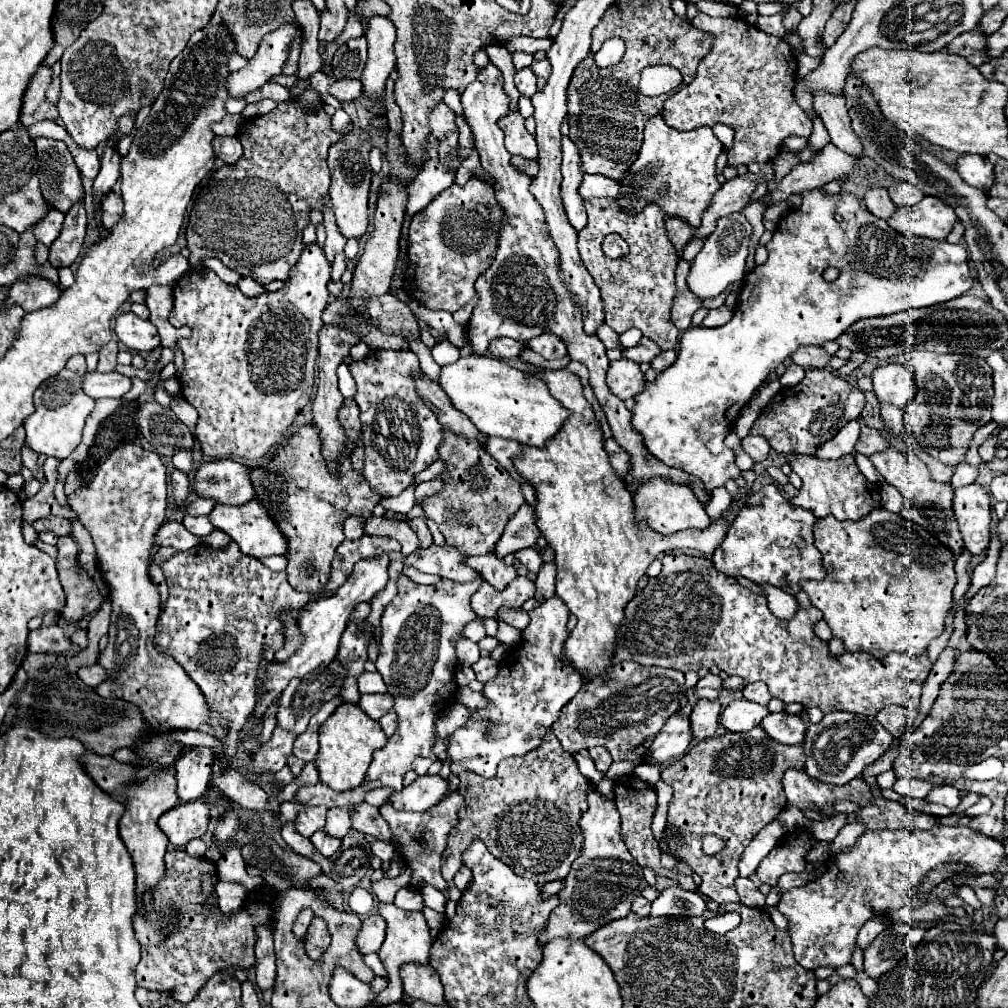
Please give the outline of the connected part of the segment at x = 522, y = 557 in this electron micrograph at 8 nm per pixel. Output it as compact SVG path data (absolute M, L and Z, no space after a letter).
M522 549L522 551L518 551L516 555L514 555L522 565L526 565L530 571L538 571L540 567L542 567L542 557L540 557L540 553L538 553L538 549Z

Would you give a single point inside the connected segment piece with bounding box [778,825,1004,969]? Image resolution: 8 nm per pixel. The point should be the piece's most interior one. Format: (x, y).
(877, 874)

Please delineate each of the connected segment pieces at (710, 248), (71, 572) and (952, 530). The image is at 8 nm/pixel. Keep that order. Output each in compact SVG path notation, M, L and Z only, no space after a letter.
M732 213L732 215L726 215L718 221L716 231L710 235L710 239L706 239L704 247L694 257L690 271L688 271L688 277L686 277L688 289L698 299L718 297L730 283L744 279L750 233L752 233L752 225L746 221L746 217L742 213Z
M70 535L58 537L56 549L58 549L58 559L56 559L58 579L62 581L66 593L66 607L62 615L66 623L78 623L84 617L88 617L88 613L100 609L102 595L98 593L98 587L86 575L86 571L82 571L76 563L78 555L76 541Z
M892 447L886 449L884 453L872 455L870 461L874 463L874 467L882 473L882 477L890 485L898 487L898 491L906 499L906 507L902 509L902 517L918 523L922 529L926 529L932 537L936 537L944 547L954 551L954 555L958 557L964 551L964 543L962 543L962 533L958 529L958 523L956 523L954 511L952 511L952 487L946 483L932 481L930 471L924 461L908 459L904 453L898 453Z

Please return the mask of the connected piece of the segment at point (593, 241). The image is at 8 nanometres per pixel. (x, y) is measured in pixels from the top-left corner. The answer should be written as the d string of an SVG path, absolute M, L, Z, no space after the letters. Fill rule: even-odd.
M586 199L588 225L578 235L580 259L592 275L594 283L600 287L600 297L604 303L604 321L622 335L624 331L636 327L644 337L658 343L662 351L676 349L680 331L670 321L670 305L676 293L674 269L678 263L676 251L666 237L664 213L656 205L648 205L642 213L632 215L620 211L616 199ZM608 233L618 233L626 239L630 251L622 259L610 259L602 253L602 239Z

